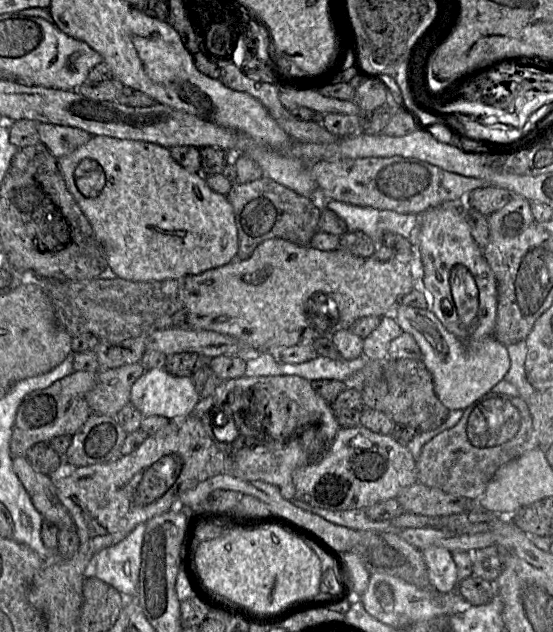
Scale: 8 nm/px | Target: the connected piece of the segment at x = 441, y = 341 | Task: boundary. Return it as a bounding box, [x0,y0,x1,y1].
[392,303,510,411]

